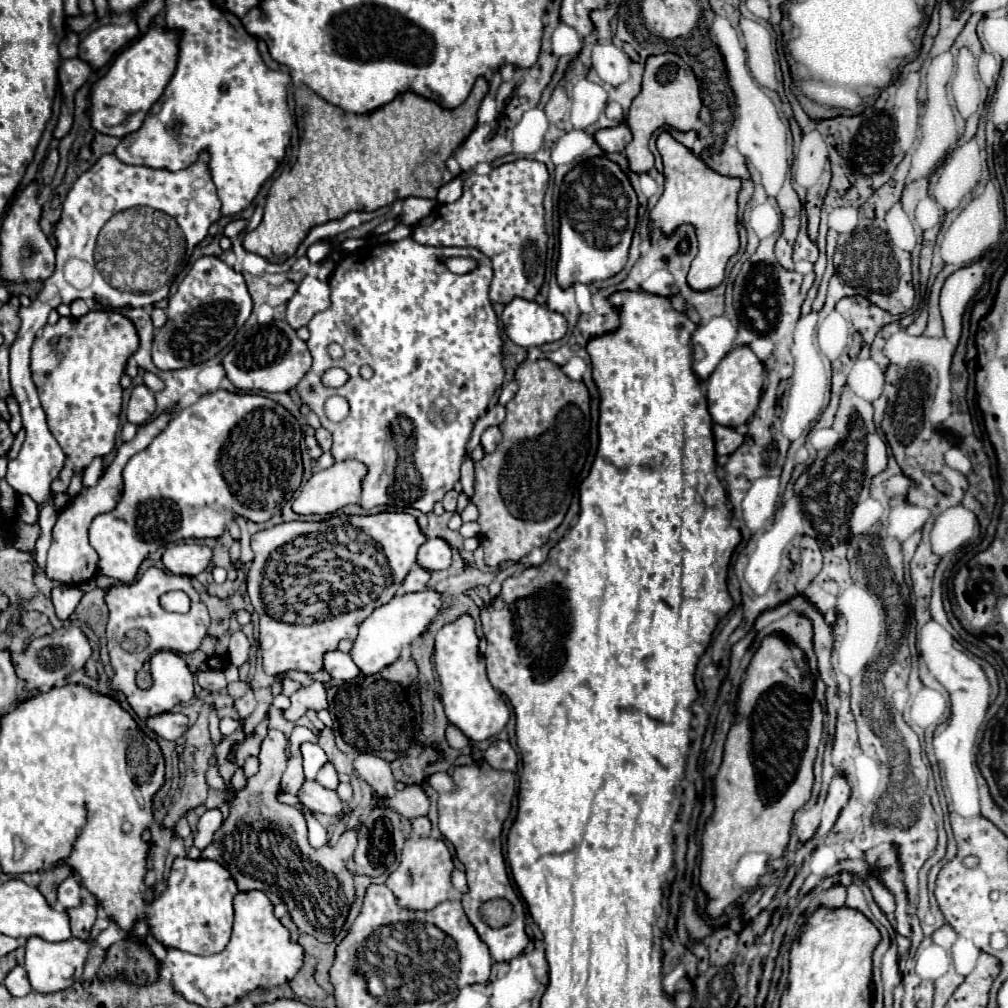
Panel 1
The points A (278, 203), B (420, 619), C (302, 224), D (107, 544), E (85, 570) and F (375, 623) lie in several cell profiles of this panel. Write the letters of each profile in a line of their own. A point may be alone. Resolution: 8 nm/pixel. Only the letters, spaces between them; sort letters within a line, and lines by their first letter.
A C
B F
D
E

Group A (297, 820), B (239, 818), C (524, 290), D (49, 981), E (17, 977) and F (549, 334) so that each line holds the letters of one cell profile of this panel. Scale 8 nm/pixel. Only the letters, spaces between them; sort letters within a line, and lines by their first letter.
A B
C
D
E
F

